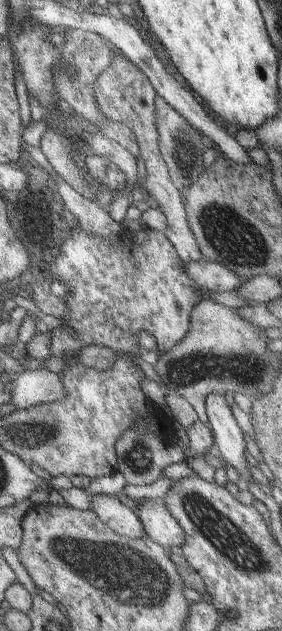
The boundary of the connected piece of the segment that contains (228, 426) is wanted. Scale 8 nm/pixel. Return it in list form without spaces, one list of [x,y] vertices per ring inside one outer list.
[[[207,394],[204,406],[209,429],[214,436],[214,444],[218,447],[220,456],[226,464],[234,466],[237,470],[238,484],[244,487],[246,480],[254,479],[246,468],[245,461],[247,460],[244,457],[245,446],[242,431],[236,425],[223,394]]]

